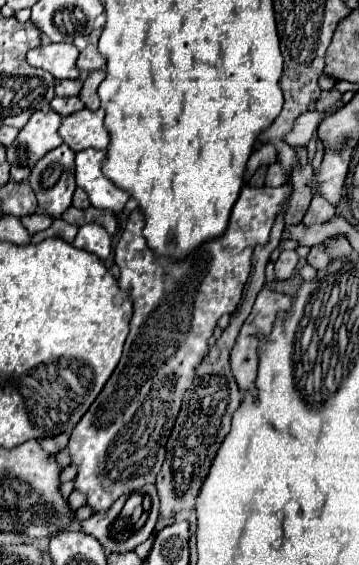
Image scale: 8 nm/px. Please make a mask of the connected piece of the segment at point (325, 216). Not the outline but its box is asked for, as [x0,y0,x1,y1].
[301,188,335,228]

